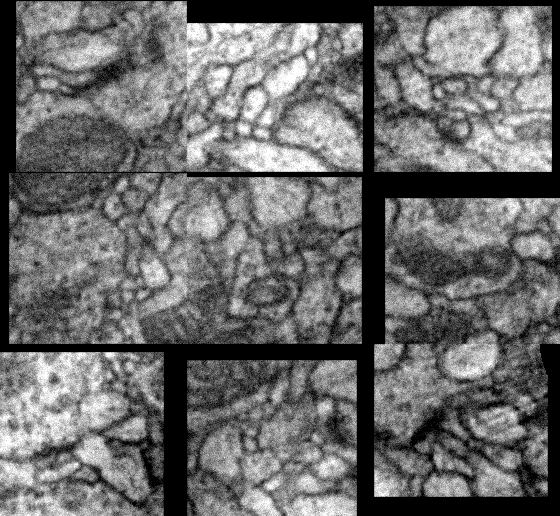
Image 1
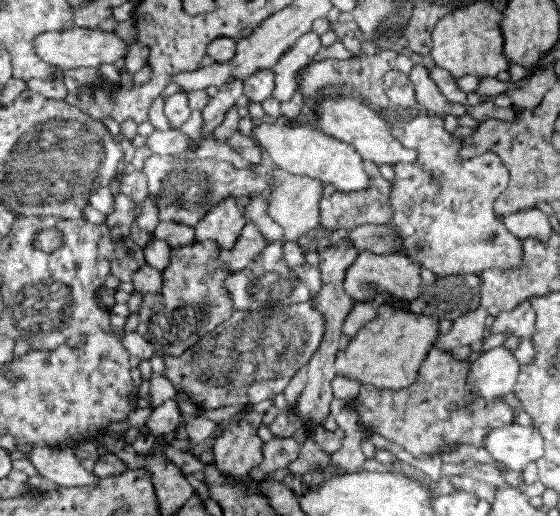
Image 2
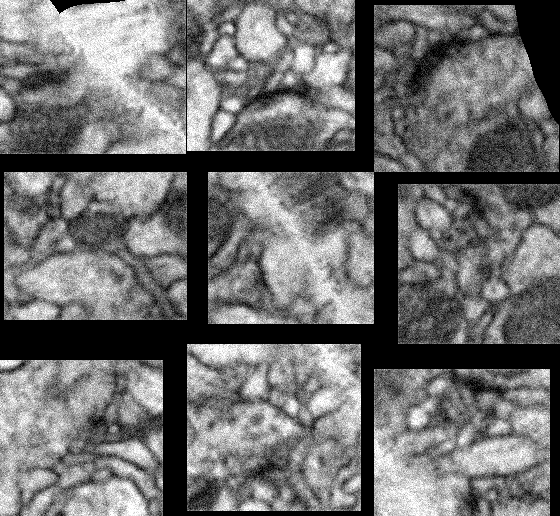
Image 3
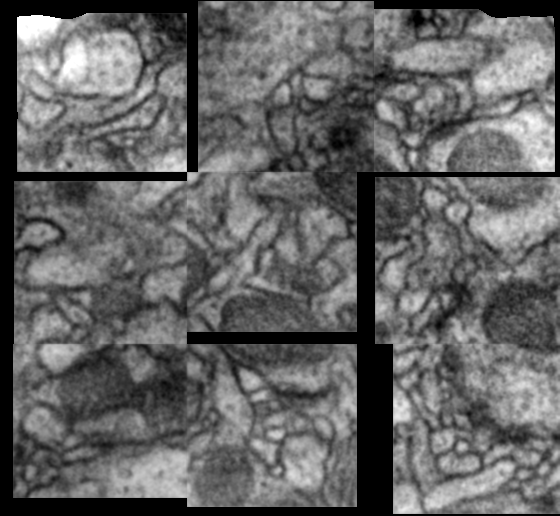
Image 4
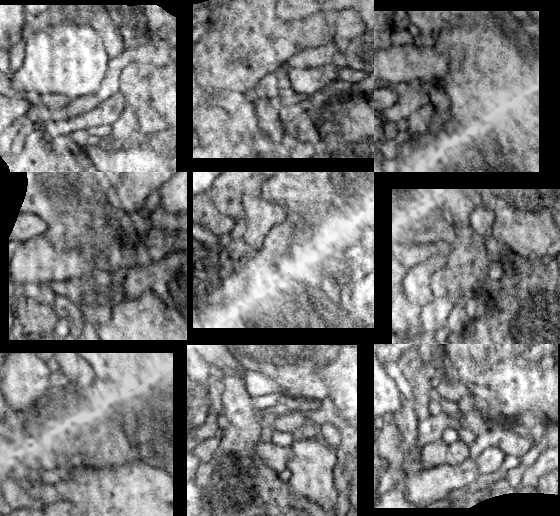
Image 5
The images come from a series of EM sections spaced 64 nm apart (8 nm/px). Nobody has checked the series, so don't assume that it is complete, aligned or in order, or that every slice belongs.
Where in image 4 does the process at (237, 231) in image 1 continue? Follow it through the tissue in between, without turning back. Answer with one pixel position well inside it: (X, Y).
(288, 249)

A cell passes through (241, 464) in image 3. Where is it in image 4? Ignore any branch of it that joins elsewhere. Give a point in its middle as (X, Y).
(213, 44)

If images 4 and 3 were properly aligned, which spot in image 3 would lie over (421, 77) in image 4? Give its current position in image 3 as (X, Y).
(463, 442)

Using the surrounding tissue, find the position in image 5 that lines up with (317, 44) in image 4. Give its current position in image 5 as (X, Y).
(303, 35)

